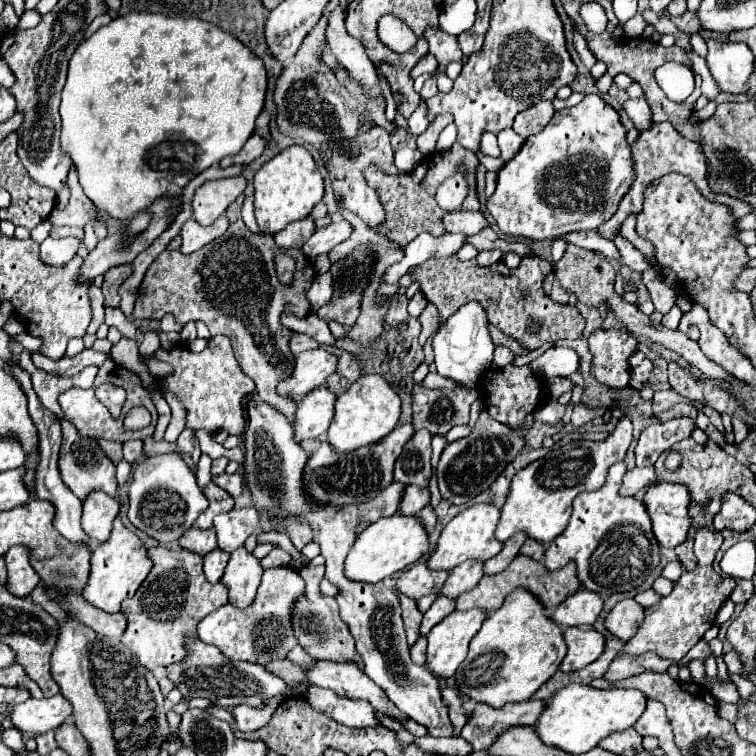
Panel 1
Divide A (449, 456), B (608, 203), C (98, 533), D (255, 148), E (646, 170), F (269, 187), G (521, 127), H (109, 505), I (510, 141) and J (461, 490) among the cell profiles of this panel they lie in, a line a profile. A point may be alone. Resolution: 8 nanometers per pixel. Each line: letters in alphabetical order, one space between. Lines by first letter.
A J
B
C H
D
E
F
G
I

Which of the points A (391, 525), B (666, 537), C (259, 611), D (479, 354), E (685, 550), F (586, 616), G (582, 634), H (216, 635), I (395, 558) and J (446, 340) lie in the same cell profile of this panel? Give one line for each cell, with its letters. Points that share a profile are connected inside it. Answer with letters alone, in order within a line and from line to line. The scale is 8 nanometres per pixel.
A I
B
C H
D J
E
F
G

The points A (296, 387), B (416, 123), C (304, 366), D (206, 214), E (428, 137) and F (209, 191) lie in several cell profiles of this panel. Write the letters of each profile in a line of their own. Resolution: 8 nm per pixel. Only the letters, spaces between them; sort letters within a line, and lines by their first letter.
A C
B
D F
E

